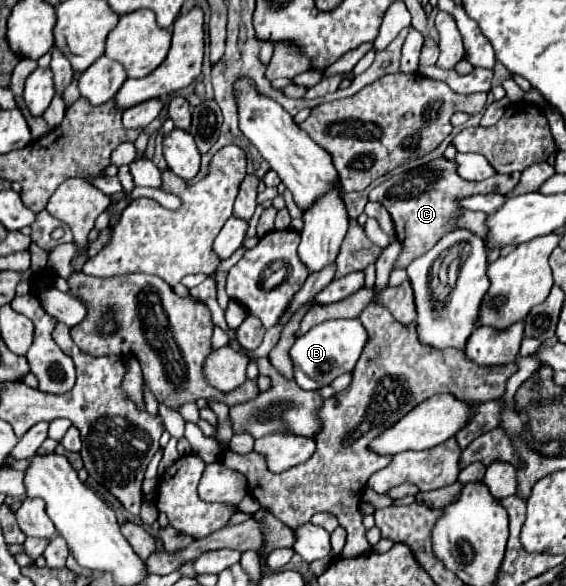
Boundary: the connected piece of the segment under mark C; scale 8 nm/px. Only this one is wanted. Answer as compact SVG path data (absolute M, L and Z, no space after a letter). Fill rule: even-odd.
M440 156L424 166L390 176L386 182L370 190L368 200L380 202L390 212L394 220L396 236L402 244L402 252L394 268L408 268L412 260L416 260L420 254L426 254L444 234L448 234L454 228L456 216L464 212L464 208L460 206L464 198L474 194L488 194L488 192L508 194L518 186L518 182L520 182L520 174L496 174L492 178L486 178L486 182L464 180L458 174L456 160L448 160Z

